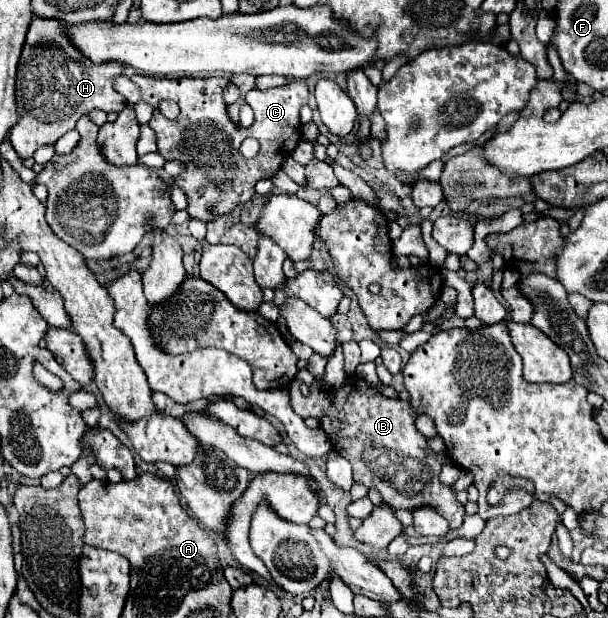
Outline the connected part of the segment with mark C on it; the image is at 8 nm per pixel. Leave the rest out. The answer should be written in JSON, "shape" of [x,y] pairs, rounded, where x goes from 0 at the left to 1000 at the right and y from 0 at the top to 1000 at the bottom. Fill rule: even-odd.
{"shape":[[[219,121],[215,131],[232,144],[235,163],[255,176],[245,202],[258,215],[262,248],[275,261],[298,261],[308,267],[308,273],[285,290],[288,299],[308,316],[308,345],[314,354],[347,361],[380,345],[387,332],[406,328],[419,312],[419,296],[426,290],[449,286],[459,277],[465,257],[479,251],[479,244],[492,231],[492,176],[505,167],[508,157],[508,144],[498,131],[479,131],[465,141],[449,141],[436,147],[410,147],[403,160],[419,180],[419,196],[406,209],[387,202],[375,188],[367,144],[378,134],[377,126],[255,128],[238,121]],[[268,160],[281,160],[294,170],[298,183],[291,193],[281,196],[262,183],[258,173]],[[406,222],[423,222],[429,231],[426,251],[419,251],[416,257],[400,257],[393,248],[393,238]]]}

